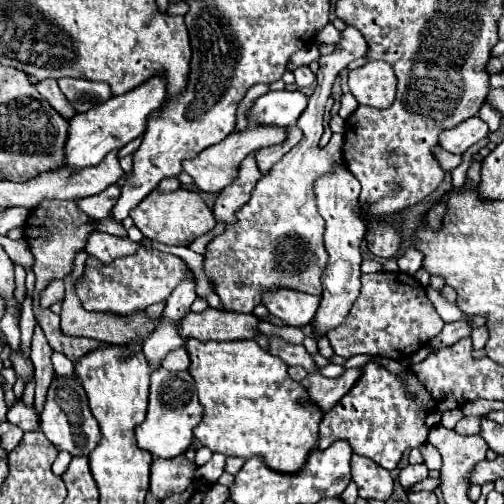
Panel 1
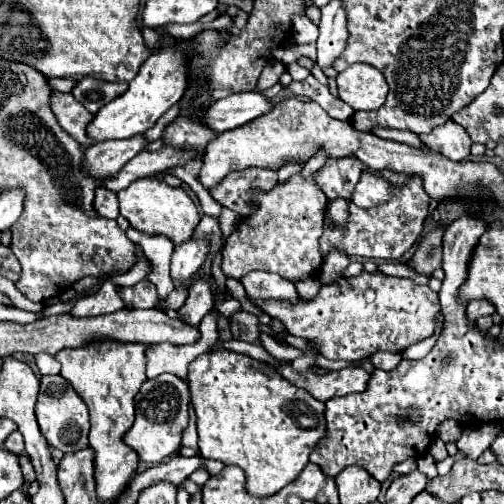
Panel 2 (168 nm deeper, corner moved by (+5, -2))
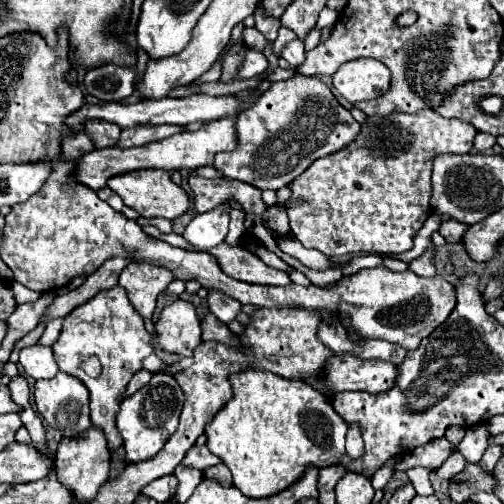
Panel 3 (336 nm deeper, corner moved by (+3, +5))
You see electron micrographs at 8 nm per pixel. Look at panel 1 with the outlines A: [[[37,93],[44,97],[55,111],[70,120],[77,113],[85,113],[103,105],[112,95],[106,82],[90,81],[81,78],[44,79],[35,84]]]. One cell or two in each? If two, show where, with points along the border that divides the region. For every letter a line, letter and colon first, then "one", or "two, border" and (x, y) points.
A: two, border (57, 80), (57, 85), (77, 112)

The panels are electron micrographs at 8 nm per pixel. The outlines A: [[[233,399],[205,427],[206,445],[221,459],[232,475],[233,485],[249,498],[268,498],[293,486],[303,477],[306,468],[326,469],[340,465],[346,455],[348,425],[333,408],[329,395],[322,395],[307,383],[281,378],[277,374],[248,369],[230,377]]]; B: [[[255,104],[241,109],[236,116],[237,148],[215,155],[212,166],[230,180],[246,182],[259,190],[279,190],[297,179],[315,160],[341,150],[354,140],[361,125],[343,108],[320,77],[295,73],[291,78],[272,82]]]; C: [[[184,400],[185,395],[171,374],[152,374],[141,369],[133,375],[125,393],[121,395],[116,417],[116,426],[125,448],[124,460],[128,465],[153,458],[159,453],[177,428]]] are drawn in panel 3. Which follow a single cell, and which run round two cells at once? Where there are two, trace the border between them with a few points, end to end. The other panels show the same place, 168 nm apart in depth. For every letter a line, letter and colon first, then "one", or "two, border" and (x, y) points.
A: one
B: one
C: two, border (153, 374), (141, 387), (120, 401)

